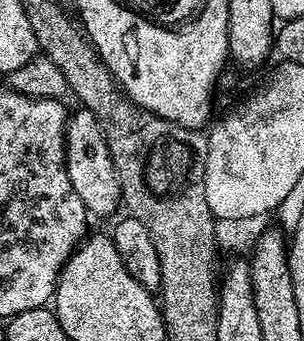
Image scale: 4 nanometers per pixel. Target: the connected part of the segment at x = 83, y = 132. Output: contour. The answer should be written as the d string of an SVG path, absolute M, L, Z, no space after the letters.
M80 107L69 114L68 128L64 131L64 164L70 185L74 185L74 193L82 197L82 205L88 210L89 216L117 214L116 206L119 208L122 203L118 177L102 125L98 117L90 113L90 109Z

